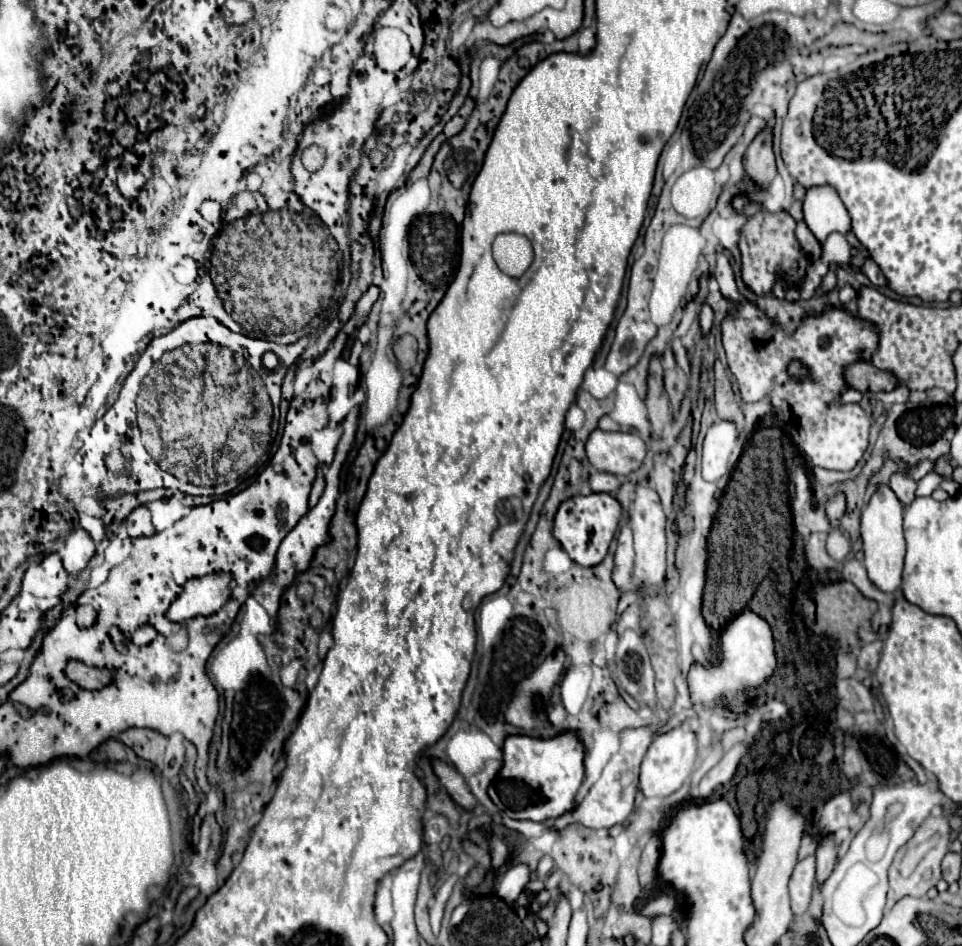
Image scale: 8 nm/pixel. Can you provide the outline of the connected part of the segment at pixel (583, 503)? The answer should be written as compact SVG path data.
M592 493L578 495L566 499L556 513L554 519L554 537L560 541L562 549L582 567L594 567L604 561L608 555L608 547L614 539L622 515L622 505L608 493Z

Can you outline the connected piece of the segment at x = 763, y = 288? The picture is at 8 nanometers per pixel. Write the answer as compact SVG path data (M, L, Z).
M760 207L740 229L738 245L742 253L742 279L754 293L770 293L778 275L788 283L788 287L792 287L794 283L802 283L808 267L808 257L804 255L794 229L796 221L786 211L768 213Z

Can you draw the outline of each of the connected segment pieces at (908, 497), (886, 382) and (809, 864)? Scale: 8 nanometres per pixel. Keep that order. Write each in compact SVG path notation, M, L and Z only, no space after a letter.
M896 473L896 475L892 475L890 477L890 489L896 493L896 497L900 499L900 503L904 505L904 507L908 507L912 501L914 501L914 491L916 491L916 481L912 479L912 477L908 477L908 475L900 475L900 473Z
M856 361L846 367L846 383L862 393L892 391L900 385L900 381L892 373L880 371L868 361Z
M814 855L806 857L804 861L800 861L790 877L788 889L790 889L790 899L792 899L792 911L794 915L802 915L812 899L812 885L814 885Z

